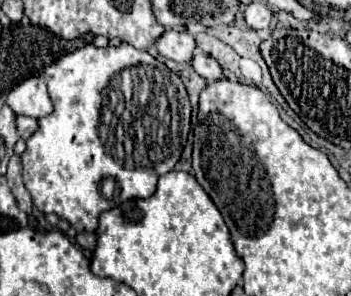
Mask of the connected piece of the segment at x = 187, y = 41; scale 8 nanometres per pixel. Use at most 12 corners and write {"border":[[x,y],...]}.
{"border":[[165,31],[157,51],[177,63],[191,63],[193,35]]}

